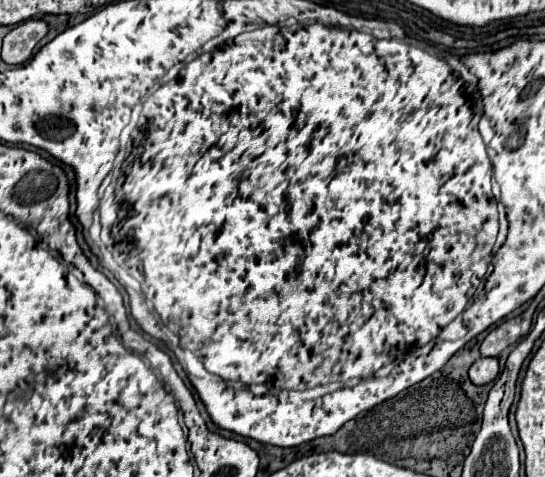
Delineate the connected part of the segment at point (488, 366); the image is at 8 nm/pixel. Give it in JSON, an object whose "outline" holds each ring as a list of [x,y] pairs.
{"outline":[[[479,358],[471,368],[469,368],[469,378],[473,384],[489,384],[497,378],[499,374],[499,360],[497,358]]]}

